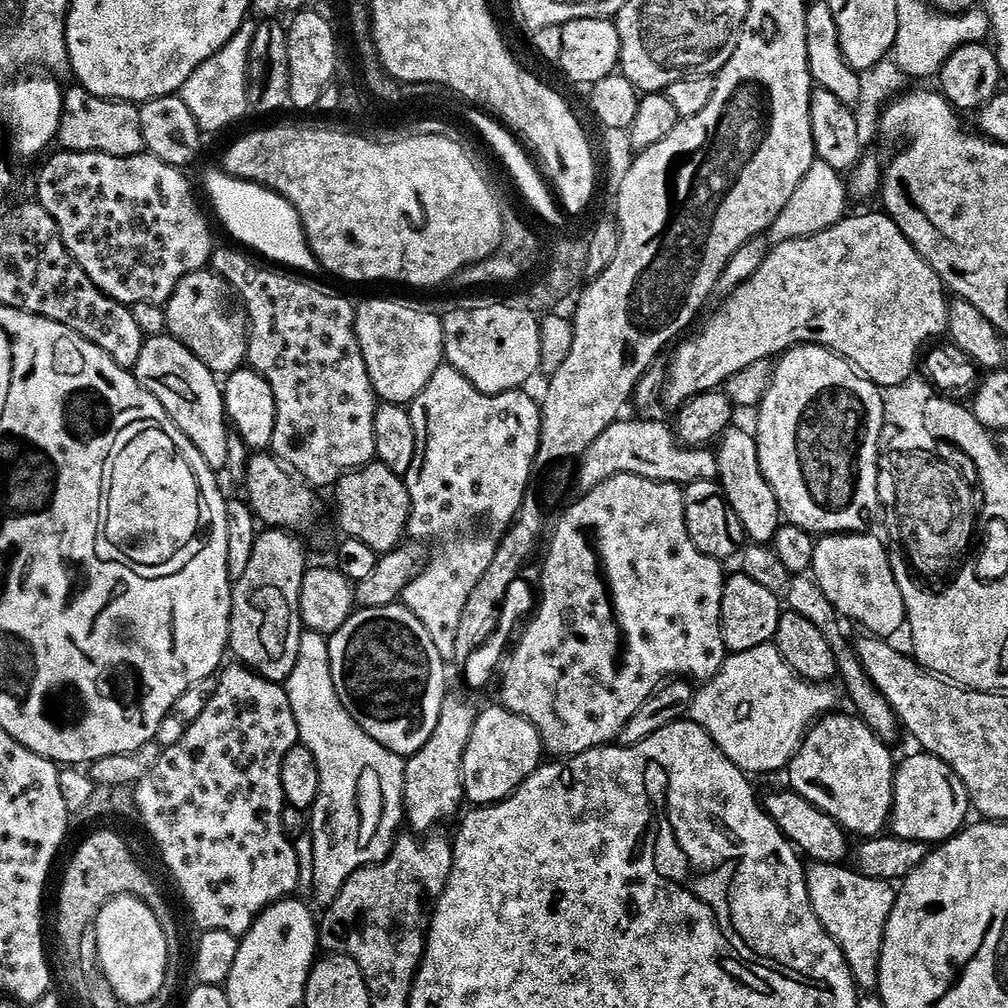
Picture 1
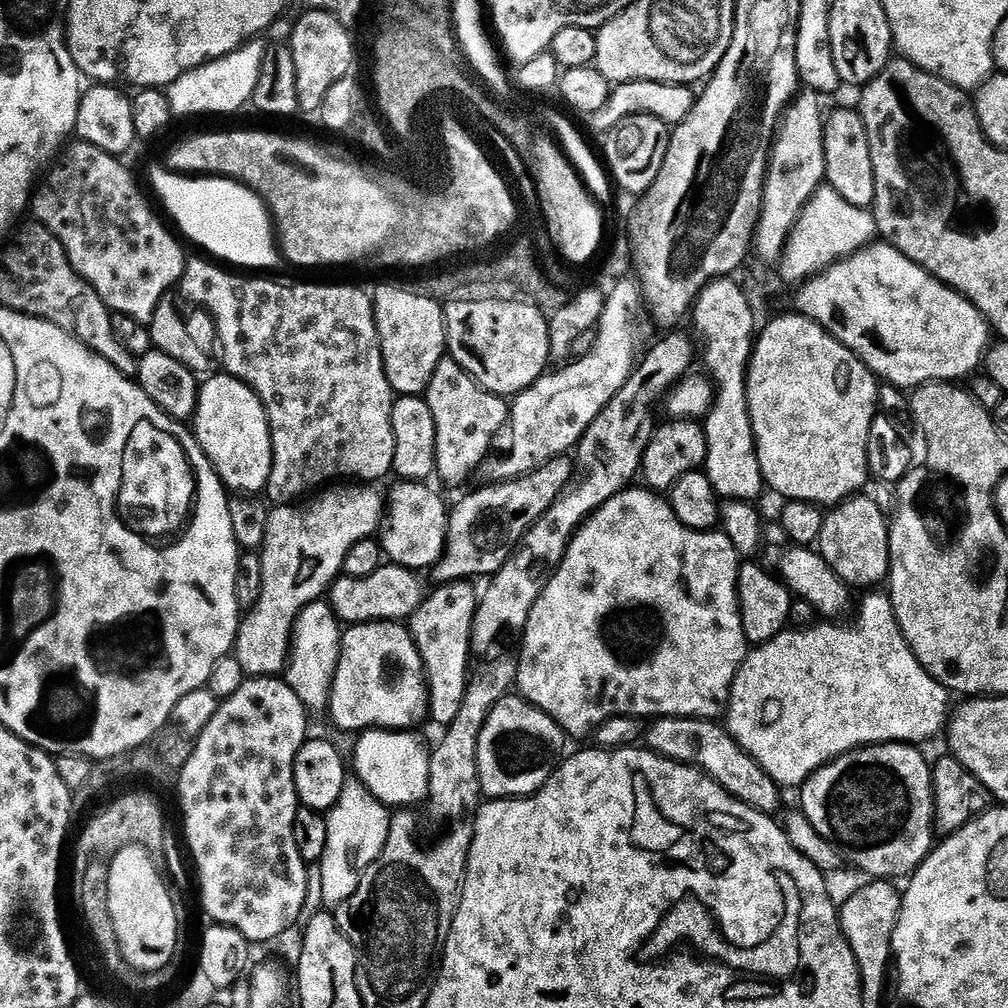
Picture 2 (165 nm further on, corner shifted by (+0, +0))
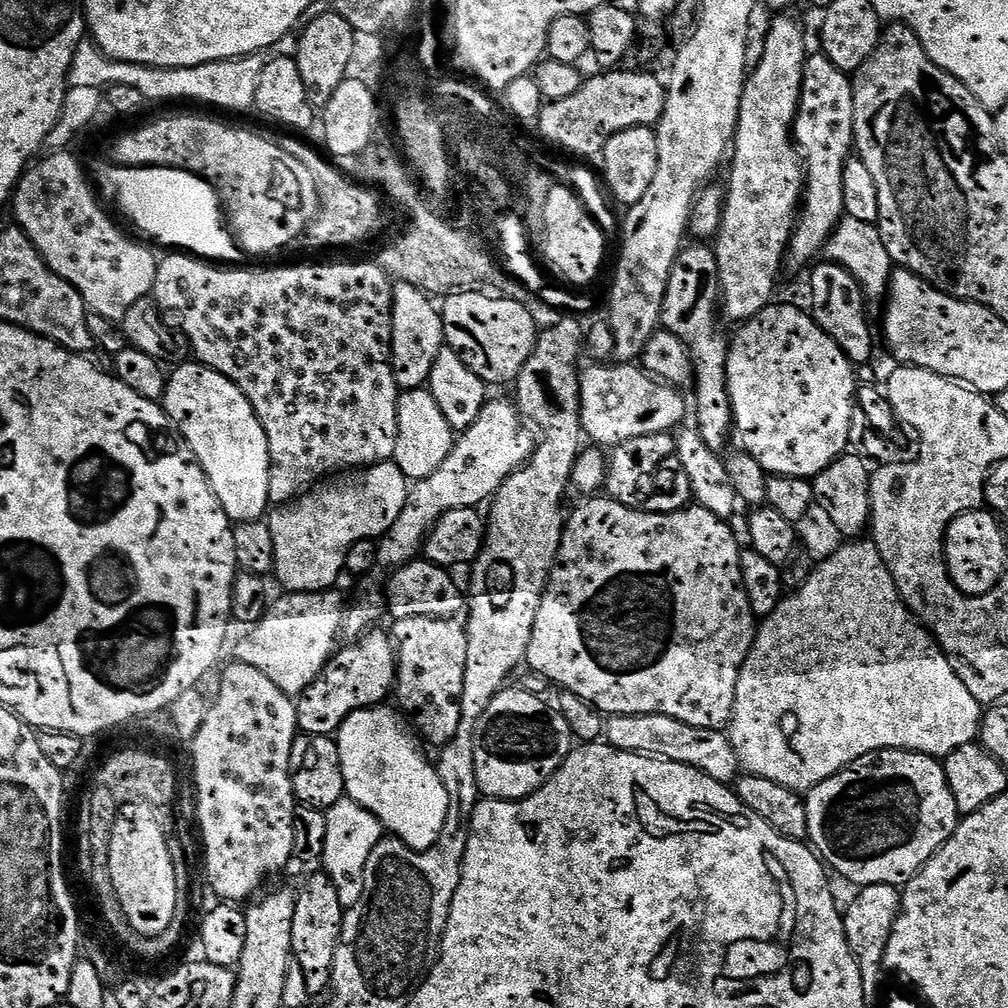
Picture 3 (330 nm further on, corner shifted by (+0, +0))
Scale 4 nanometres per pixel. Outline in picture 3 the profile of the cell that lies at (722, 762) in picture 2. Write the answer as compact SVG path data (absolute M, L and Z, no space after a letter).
M608 716L606 722L608 725L605 728L603 725L602 732L603 735L604 732L608 735L605 736L607 743L623 752L636 752L639 756L650 756L657 760L685 764L698 769L699 772L704 772L710 778L717 780L719 784L731 785L741 771L742 760L739 755L736 757L735 746L724 737L723 731L715 728L690 726L686 722L678 722L678 718L670 718L669 716Z

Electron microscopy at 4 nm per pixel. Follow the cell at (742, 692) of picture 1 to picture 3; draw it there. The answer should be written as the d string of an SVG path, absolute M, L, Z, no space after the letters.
M875 548L873 552L843 552L838 549L834 555L819 561L813 568L816 569L809 574L808 581L797 592L789 591L770 615L763 617L759 625L756 643L760 646L776 644L772 648L772 653L760 660L759 651L753 650L740 672L739 695L743 699L744 696L748 699L749 704L754 707L752 710L754 715L764 716L764 728L756 728L752 732L752 744L760 749L750 753L748 757L746 755L743 757L743 767L751 775L770 778L770 782L778 782L794 793L808 794L822 781L843 772L845 768L853 767L857 762L873 754L889 750L903 750L905 752L924 752L928 756L946 758L951 752L973 743L982 732L982 706L968 689L967 679L963 675L960 677L956 673L955 666L948 661L949 653L942 647L941 641L932 640L933 633L931 631L928 633L912 617L911 610L904 605L904 600L900 597L901 585L889 570L880 549Z

